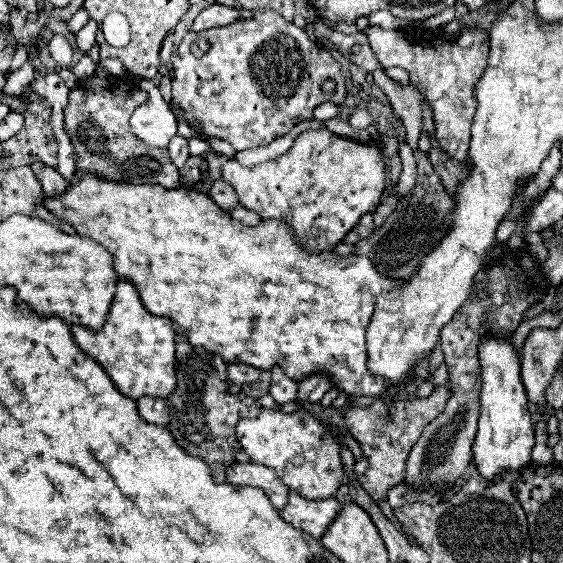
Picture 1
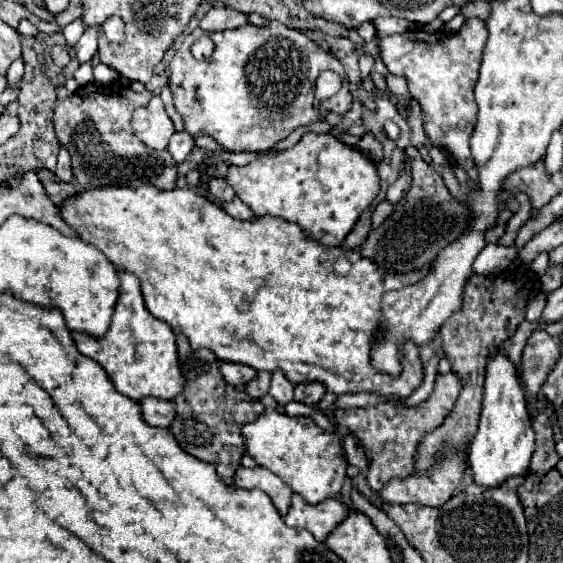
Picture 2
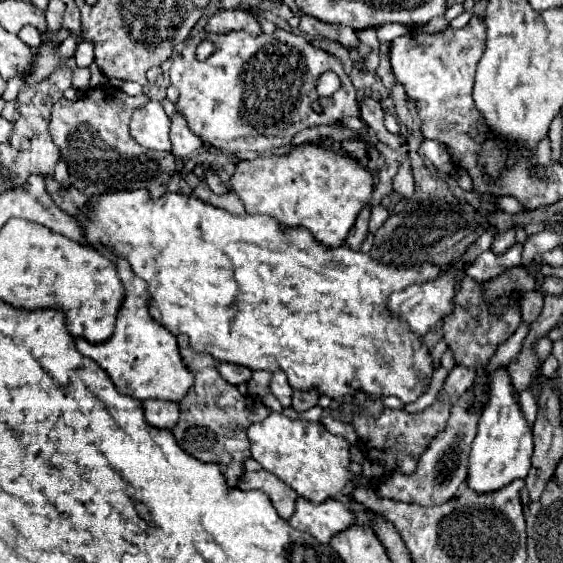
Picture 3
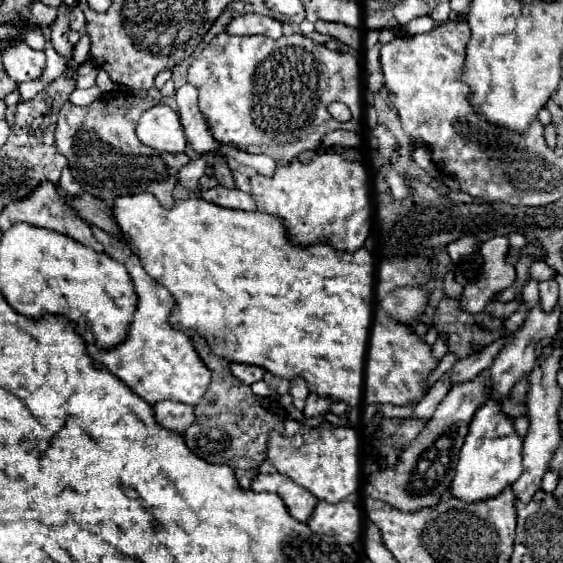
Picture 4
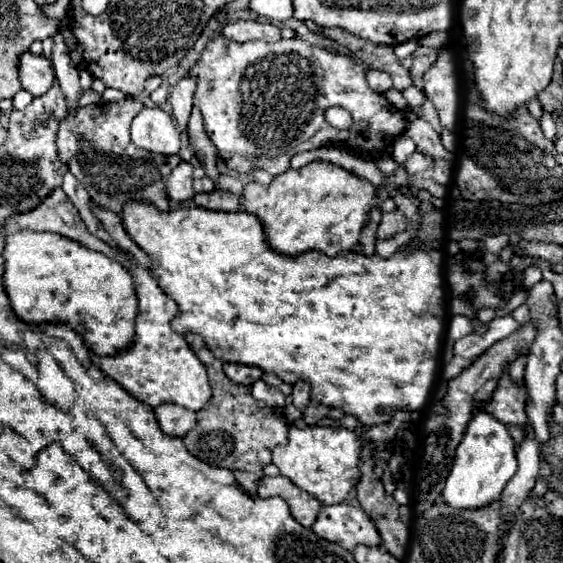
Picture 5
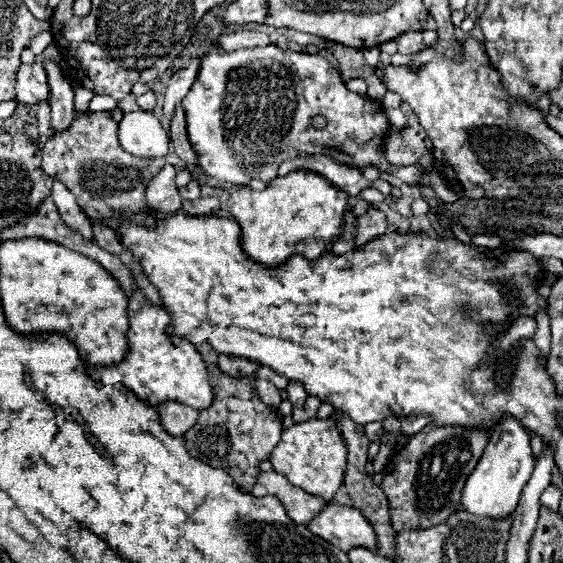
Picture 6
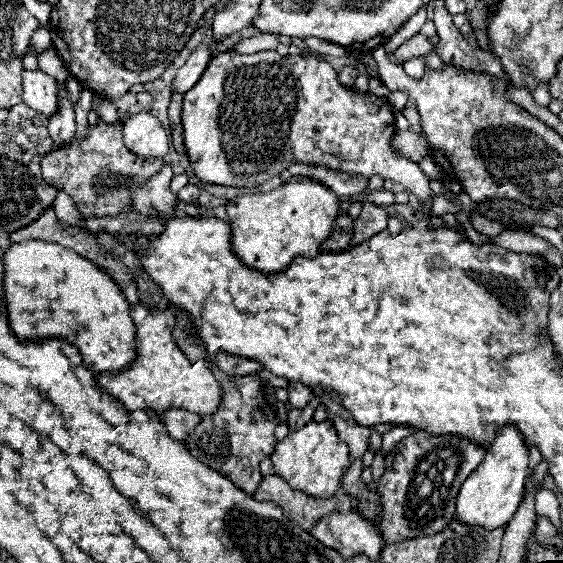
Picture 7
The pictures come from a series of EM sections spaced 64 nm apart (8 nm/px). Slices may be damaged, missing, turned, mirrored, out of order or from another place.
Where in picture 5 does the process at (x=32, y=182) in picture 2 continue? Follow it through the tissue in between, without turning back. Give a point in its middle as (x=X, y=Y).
(x=56, y=214)

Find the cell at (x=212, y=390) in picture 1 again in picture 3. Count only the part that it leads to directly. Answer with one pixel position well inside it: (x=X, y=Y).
(x=214, y=417)

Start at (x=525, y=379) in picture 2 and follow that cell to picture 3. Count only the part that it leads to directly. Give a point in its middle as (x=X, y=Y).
(x=544, y=346)

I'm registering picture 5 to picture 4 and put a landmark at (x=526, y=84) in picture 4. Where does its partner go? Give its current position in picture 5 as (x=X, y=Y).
(x=520, y=82)

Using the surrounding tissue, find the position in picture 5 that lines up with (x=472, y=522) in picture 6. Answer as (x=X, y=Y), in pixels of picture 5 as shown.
(x=449, y=524)

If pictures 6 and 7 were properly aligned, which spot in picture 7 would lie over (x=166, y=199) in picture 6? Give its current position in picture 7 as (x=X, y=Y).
(x=167, y=198)

